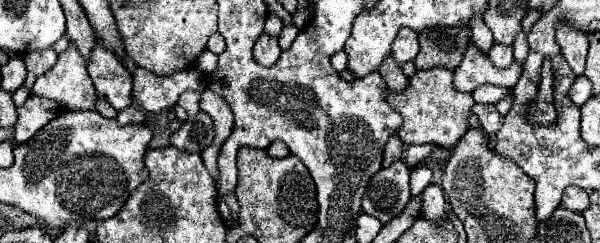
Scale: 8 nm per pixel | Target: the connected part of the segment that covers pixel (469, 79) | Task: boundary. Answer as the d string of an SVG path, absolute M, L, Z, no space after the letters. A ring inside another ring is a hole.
M470 42L460 66L454 70L454 86L458 92L472 92L482 84L496 84L496 86L504 86L504 88L514 88L520 74L522 74L522 66L518 66L516 61L508 68L494 68L490 58L486 54L482 54Z

